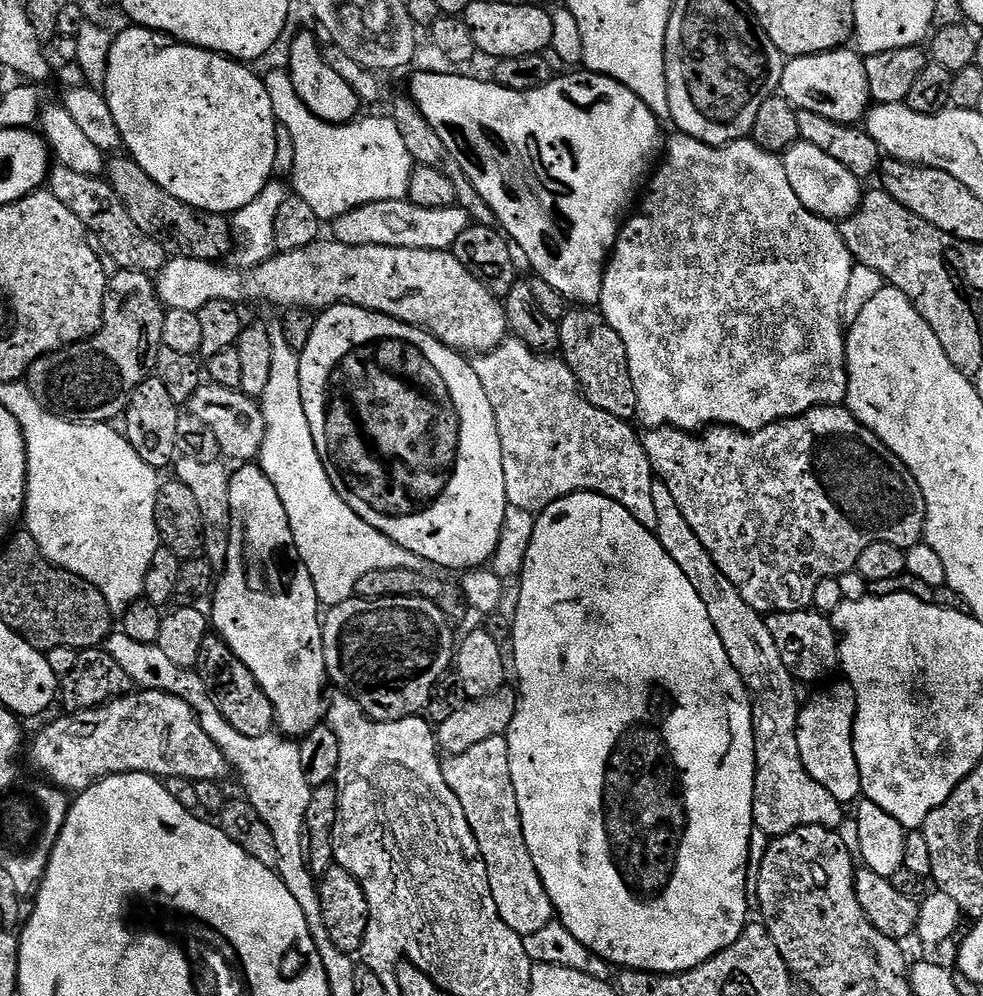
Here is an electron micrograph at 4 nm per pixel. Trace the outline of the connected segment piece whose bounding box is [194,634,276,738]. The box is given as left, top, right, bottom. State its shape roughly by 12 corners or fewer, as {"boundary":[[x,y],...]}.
{"boundary":[[205,637],[194,670],[248,738],[276,711],[223,639]]}

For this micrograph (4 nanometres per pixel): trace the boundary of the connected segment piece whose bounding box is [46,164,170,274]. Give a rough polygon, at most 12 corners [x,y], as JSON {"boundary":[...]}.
{"boundary":[[56,164],[46,176],[120,270],[159,274],[170,259],[138,230],[107,179]]}

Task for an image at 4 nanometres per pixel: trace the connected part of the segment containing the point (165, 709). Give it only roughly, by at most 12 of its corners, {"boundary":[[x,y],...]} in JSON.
{"boundary":[[132,690],[60,716],[35,771],[69,794],[107,776],[223,781],[196,711]]}

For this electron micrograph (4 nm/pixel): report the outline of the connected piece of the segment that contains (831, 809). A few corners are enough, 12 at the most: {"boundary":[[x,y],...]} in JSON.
{"boundary":[[654,483],[654,529],[726,646],[756,717],[753,825],[836,830],[802,766],[802,700],[765,617]]}

